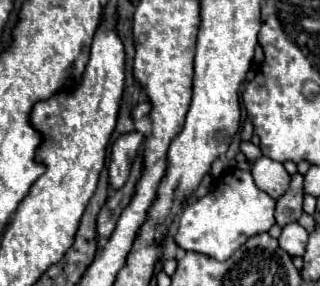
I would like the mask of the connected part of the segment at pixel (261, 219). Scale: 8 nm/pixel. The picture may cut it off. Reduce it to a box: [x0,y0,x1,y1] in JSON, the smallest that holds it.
[174,169,276,261]

